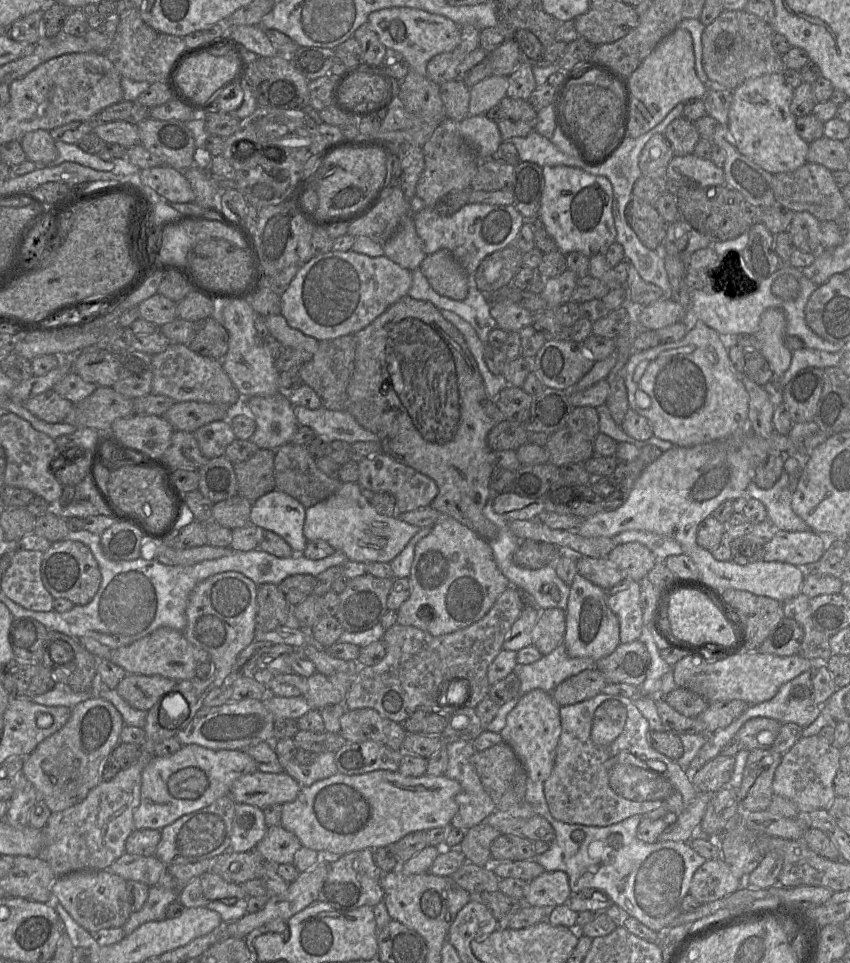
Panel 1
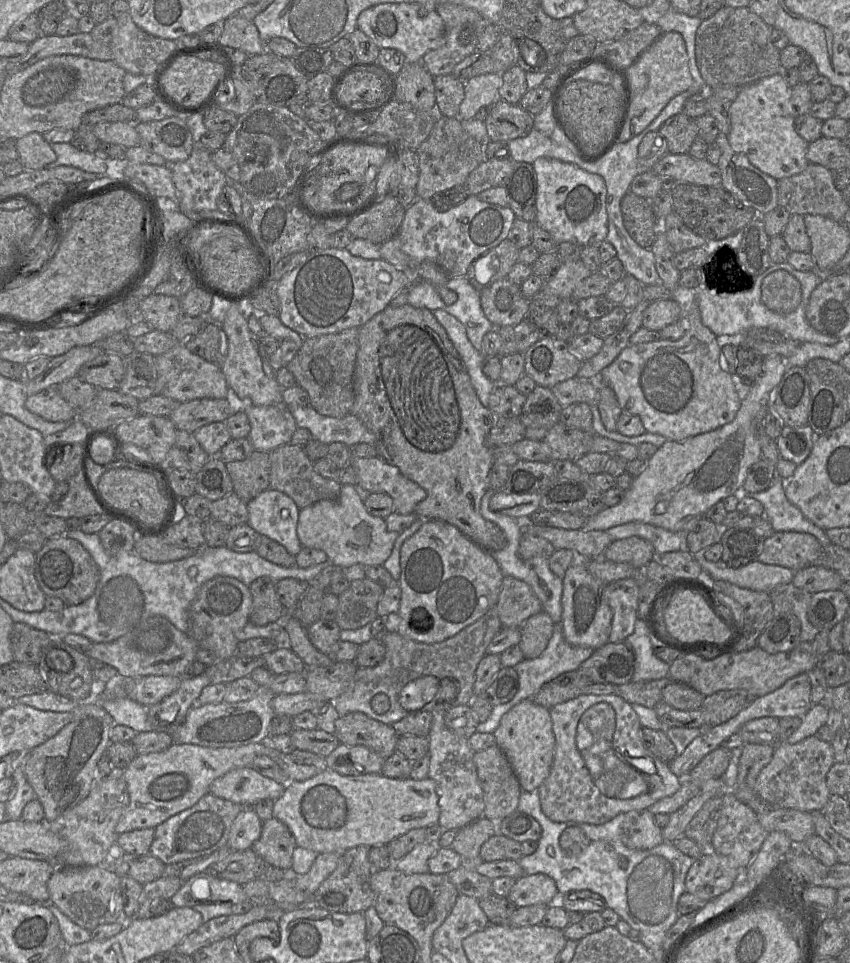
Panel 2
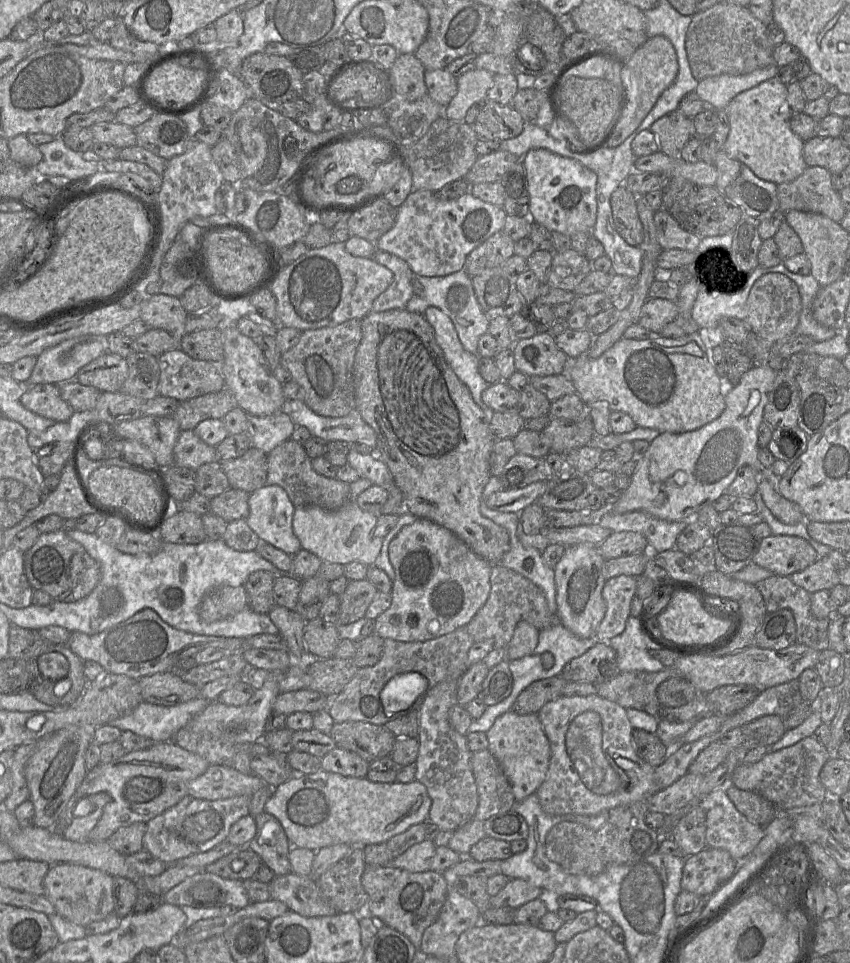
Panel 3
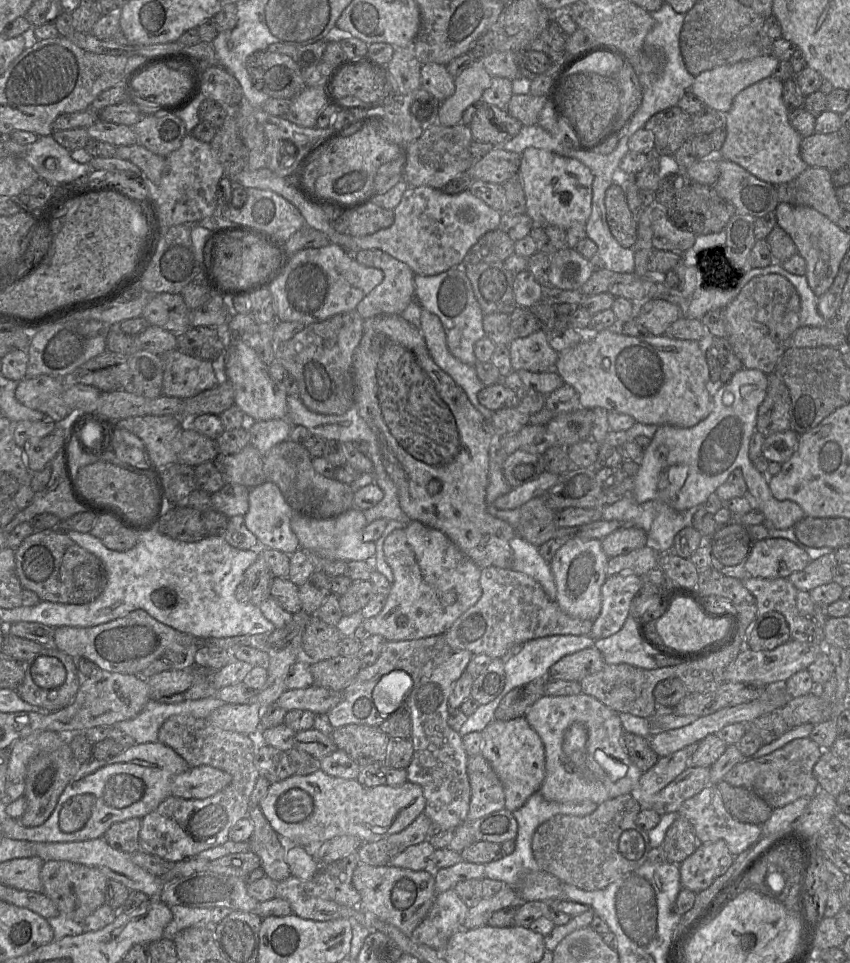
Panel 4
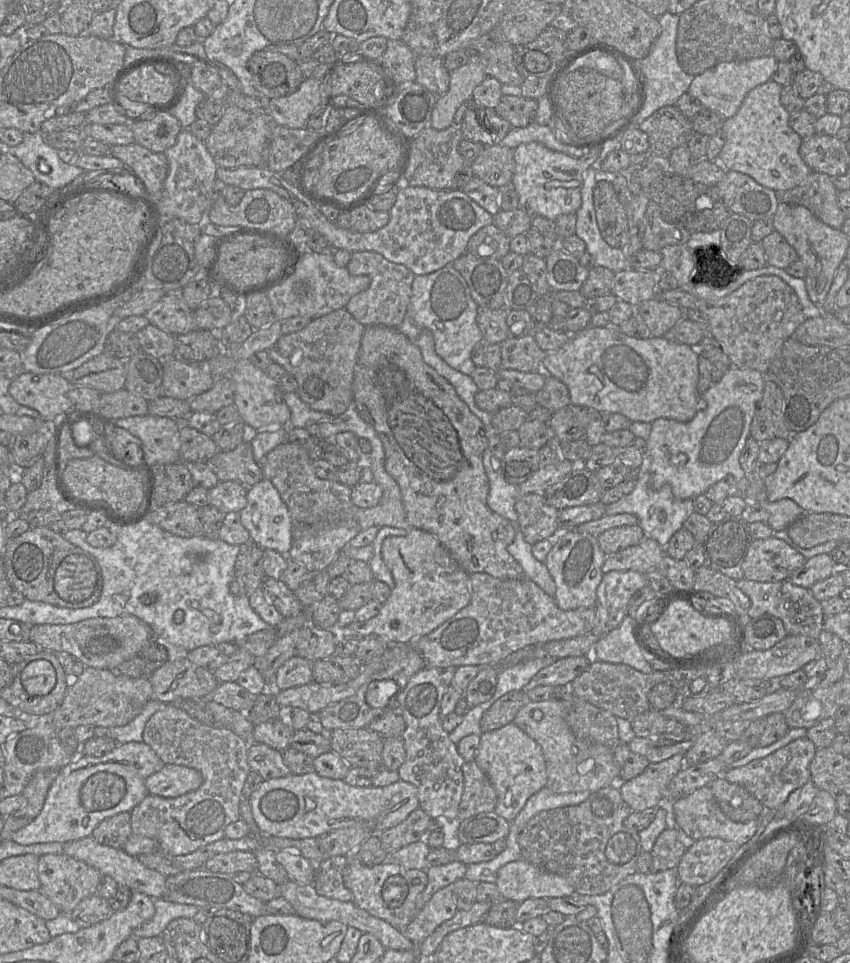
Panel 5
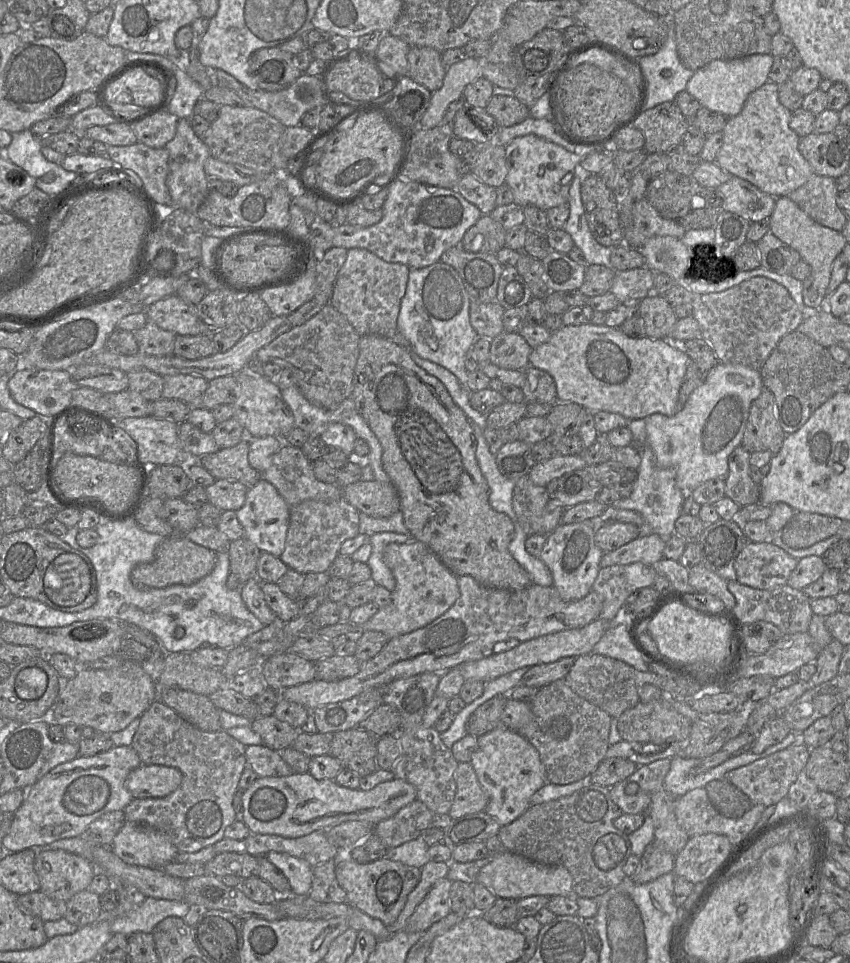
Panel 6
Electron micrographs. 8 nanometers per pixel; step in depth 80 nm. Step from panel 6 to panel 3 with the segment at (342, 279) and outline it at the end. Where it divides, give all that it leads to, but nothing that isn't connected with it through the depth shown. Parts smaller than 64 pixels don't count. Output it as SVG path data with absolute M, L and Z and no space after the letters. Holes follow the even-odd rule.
M376 250L372 259L393 273L392 283L376 298L372 312L405 309L414 296L414 273L410 266L401 258L381 250Z

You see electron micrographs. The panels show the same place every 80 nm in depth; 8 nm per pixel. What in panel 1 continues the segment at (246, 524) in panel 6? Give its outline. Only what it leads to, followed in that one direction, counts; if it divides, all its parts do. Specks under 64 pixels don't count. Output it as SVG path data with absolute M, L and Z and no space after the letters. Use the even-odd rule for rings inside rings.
M273 489L252 503L250 524L278 534L290 545L295 554L302 554L307 544L303 534L305 514L306 508L299 501L282 491Z

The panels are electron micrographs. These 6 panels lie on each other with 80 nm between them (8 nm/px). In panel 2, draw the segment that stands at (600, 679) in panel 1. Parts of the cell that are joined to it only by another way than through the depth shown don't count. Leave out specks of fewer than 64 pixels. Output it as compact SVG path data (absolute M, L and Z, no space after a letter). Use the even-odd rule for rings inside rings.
M578 670L566 672L544 684L531 699L536 704L550 709L582 695L590 684L592 681Z

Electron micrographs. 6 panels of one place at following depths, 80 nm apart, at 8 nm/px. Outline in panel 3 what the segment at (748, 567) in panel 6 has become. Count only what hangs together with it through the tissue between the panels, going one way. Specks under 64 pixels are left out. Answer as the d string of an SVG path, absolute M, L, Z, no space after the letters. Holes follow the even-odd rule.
M771 535L759 542L752 563L771 571L774 575L790 577L806 569L818 558L816 550L803 538Z

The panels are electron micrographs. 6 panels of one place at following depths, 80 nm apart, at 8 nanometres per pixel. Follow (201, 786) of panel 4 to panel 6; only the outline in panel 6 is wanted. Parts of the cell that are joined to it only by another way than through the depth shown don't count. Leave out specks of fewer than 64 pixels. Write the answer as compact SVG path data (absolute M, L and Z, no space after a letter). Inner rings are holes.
M140 765L132 770L125 786L134 798L165 797L181 784L182 772L164 765Z

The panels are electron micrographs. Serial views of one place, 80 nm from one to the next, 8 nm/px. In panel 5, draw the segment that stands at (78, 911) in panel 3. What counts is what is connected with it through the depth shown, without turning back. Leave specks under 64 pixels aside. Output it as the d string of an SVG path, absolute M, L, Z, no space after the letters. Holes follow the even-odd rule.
M45 854L38 859L40 892L62 913L69 914L85 897L95 895L102 874L92 866L65 854Z

